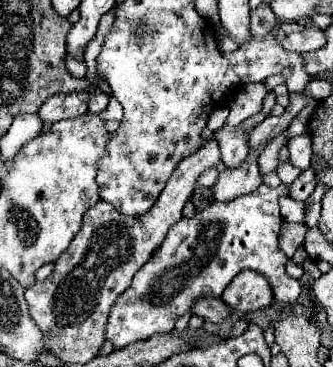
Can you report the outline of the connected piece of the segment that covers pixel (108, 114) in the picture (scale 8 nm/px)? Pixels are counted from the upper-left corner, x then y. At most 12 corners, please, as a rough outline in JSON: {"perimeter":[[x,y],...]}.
{"perimeter":[[110,97],[99,116],[105,121],[121,121],[122,106]]}

